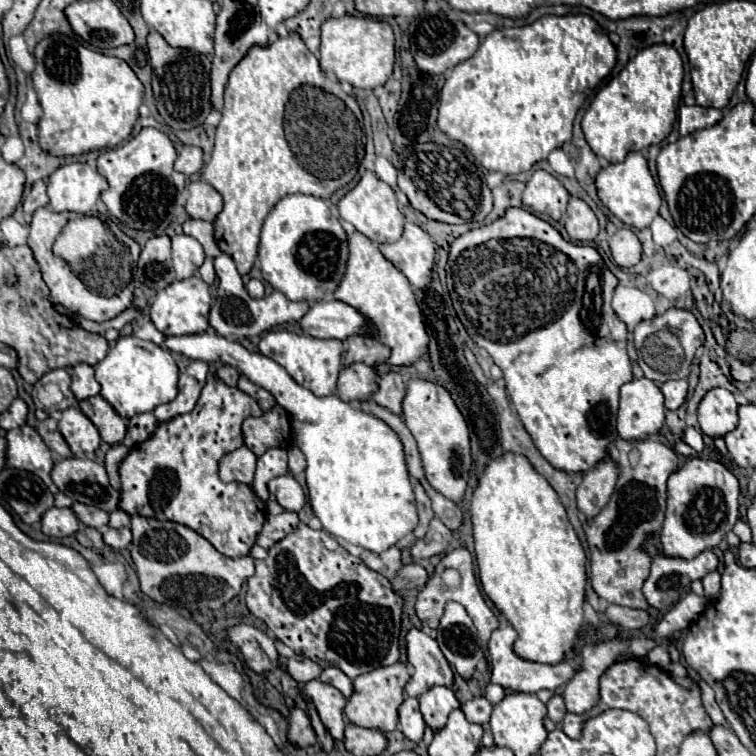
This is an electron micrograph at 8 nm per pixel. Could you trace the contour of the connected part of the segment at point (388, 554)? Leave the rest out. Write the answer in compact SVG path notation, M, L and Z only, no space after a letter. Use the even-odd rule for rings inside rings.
M396 546L376 554L376 552L370 552L370 550L364 550L364 554L360 554L360 560L374 572L386 576L388 580L394 578L394 574L400 570L402 562L400 562L400 550Z

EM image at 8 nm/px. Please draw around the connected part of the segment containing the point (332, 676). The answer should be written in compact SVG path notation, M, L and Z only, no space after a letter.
M328 666L328 668L324 668L318 680L324 682L324 684L334 686L336 690L340 690L342 696L344 696L346 700L352 696L352 682L350 682L350 678L348 678L342 670L336 670L336 666Z

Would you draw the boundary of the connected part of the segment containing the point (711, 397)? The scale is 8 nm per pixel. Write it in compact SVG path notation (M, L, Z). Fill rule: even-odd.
M712 388L698 406L698 424L710 438L724 436L736 428L736 400L726 388Z

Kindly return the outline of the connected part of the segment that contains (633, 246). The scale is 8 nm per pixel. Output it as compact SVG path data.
M620 228L616 234L610 236L608 244L610 244L612 258L614 258L614 262L620 268L630 268L630 266L634 266L634 264L640 262L642 244L640 244L638 236L632 230Z

